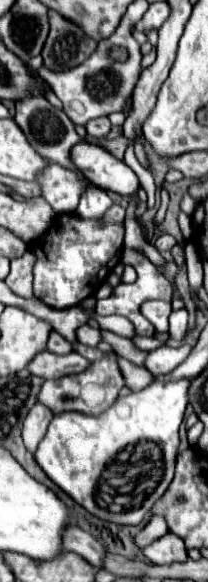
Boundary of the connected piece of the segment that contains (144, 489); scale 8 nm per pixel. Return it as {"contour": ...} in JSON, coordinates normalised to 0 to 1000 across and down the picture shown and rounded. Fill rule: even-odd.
{"contour":[[[875,649],[856,656],[731,656],[692,670],[625,674],[615,680],[567,684],[500,711],[413,715],[385,708],[298,708],[269,711],[231,732],[231,742],[202,763],[173,773],[173,794],[240,818],[240,825],[288,835],[337,856],[356,856],[394,873],[433,883],[471,887],[510,897],[625,900],[654,904],[721,880],[731,866],[798,845],[808,832],[837,821],[846,780],[856,780],[856,735],[885,722],[885,704],[904,698],[894,670],[913,667],[913,653]],[[673,756],[712,756],[760,763],[779,773],[779,797],[750,797],[750,808],[712,818],[721,825],[654,828],[644,856],[625,866],[587,869],[567,880],[538,869],[490,866],[490,852],[462,842],[471,825],[500,804],[558,787],[577,773],[615,763],[663,763]]]}

